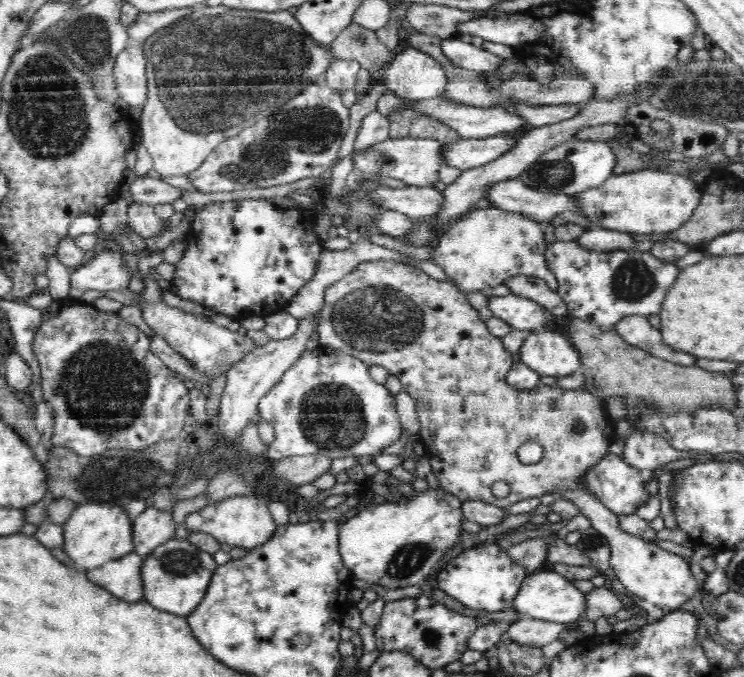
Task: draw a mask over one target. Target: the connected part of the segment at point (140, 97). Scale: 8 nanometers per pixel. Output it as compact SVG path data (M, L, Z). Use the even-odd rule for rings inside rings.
M132 43L116 58L113 75L121 98L131 107L144 107L148 97L145 50Z

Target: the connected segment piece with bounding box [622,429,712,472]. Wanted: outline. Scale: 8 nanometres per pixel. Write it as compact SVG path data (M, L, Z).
M635 430L632 436L625 440L623 449L623 459L628 464L634 465L641 470L654 471L668 462L690 458L696 458L696 463L705 463L712 458L711 453L696 453L693 450L680 452L675 449L667 440L651 434L651 432L641 432Z

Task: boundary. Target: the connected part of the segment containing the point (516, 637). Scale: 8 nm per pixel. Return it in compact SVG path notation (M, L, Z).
M521 615L515 622L506 626L506 636L520 645L542 648L557 640L566 627L566 623Z

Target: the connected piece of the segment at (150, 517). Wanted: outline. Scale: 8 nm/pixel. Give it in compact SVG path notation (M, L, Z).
M146 508L135 519L135 552L142 557L150 555L156 548L176 539L176 526L170 511Z

